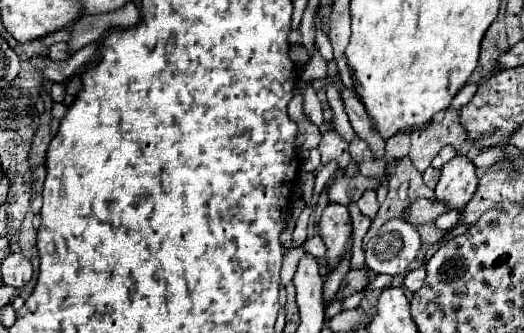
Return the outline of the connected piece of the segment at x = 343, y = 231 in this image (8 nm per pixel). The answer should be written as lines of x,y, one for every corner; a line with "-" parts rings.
327,204
319,220
319,236
327,244
327,262
333,268
347,248
347,238
351,236
351,218
343,204

